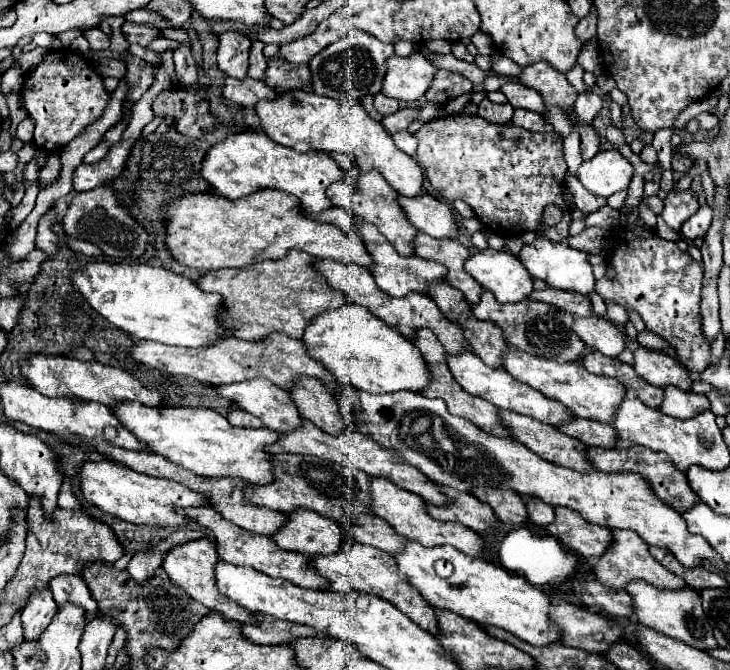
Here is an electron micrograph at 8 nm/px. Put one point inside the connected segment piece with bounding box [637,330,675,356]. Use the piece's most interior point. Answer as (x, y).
(648, 339)

